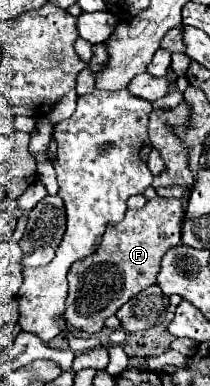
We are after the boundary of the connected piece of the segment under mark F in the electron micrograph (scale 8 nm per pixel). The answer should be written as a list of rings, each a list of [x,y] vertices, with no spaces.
[[[154,198],[148,200],[140,210],[127,209],[120,224],[106,230],[98,250],[70,266],[68,272],[68,298],[64,318],[70,326],[84,332],[100,332],[104,328],[104,318],[118,312],[132,296],[142,292],[146,286],[156,284],[156,274],[160,270],[160,260],[170,246],[180,244],[184,210],[178,198]]]

